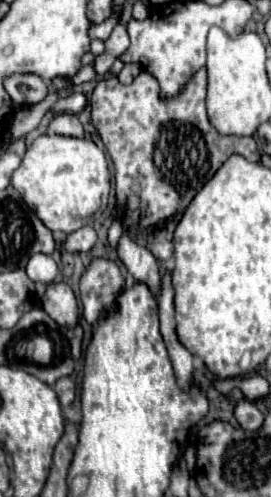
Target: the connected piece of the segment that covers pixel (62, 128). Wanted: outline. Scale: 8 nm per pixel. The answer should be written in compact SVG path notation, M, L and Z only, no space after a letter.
M56 114L56 118L50 122L48 130L52 134L60 134L60 136L74 136L74 138L82 138L82 124L78 120L76 114Z

